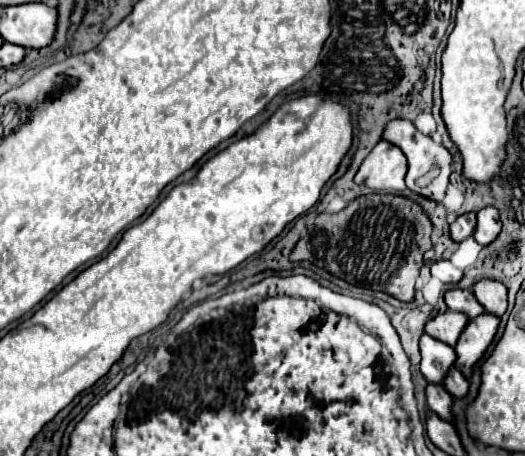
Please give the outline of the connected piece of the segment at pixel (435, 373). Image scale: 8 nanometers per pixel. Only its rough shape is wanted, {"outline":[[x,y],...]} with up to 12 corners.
{"outline":[[429,335],[421,337],[421,373],[443,385],[457,353]]}

